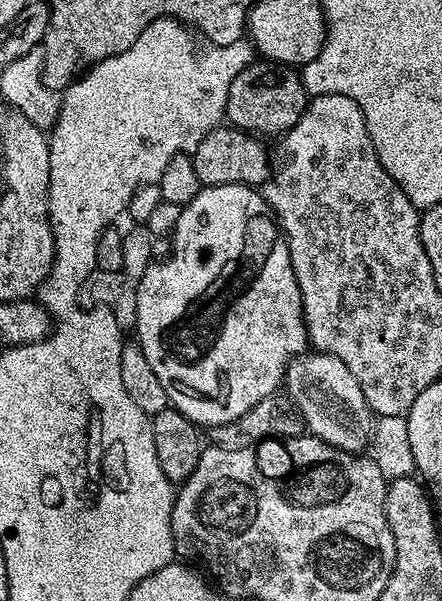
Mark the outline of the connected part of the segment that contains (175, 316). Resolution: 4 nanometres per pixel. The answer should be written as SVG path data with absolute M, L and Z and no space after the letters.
M219 184L206 186L185 206L181 207L178 224L171 233L171 249L166 257L154 261L146 268L141 277L137 293L137 325L136 341L143 356L147 356L147 364L159 376L159 384L163 384L163 392L167 392L169 406L177 410L187 420L191 420L198 428L222 426L247 412L247 408L255 408L259 400L274 397L282 389L285 381L285 370L294 359L306 353L310 345L309 332L305 327L305 312L301 303L301 289L295 280L295 272L291 268L289 245L275 221L264 193L260 189L243 184Z

